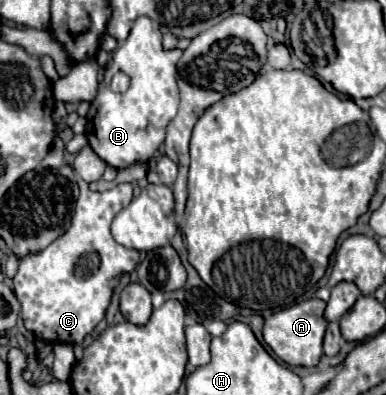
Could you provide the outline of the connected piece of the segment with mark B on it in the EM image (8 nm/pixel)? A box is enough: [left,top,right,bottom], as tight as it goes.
[88,17,182,169]

